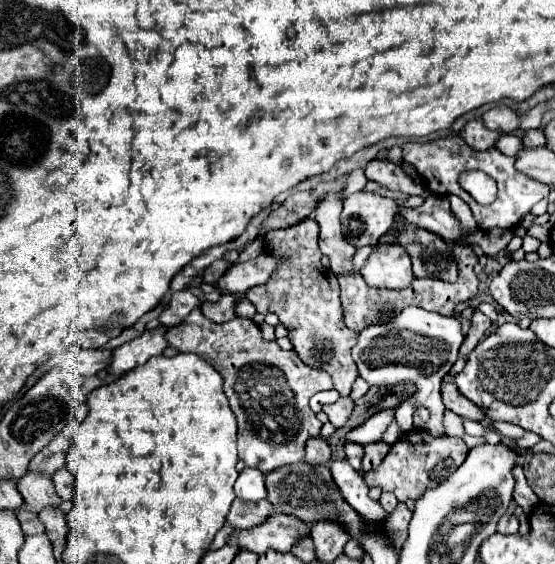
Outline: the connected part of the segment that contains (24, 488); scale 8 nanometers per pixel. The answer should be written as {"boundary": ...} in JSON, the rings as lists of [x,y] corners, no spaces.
{"boundary":[[[28,472],[20,482],[18,482],[18,490],[24,498],[24,506],[30,512],[40,512],[46,506],[54,506],[60,508],[62,498],[58,498],[54,484],[48,476],[36,476],[32,472]]]}

